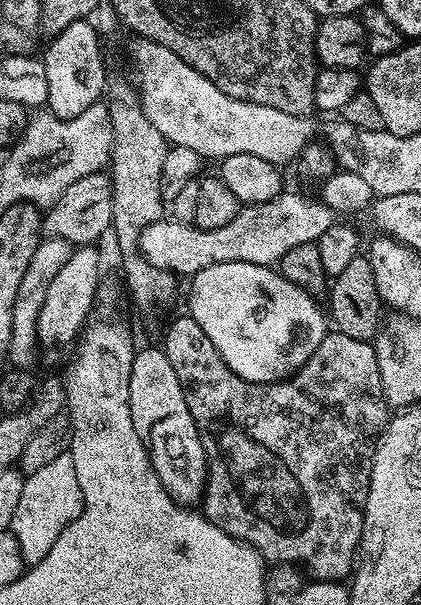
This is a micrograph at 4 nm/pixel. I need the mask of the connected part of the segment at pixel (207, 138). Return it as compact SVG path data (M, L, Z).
M141 37L135 41L131 77L136 92L146 112L146 120L150 120L172 146L190 148L204 160L219 160L246 152L250 156L262 156L267 162L285 164L295 163L302 148L315 139L312 137L316 134L316 126L311 117L226 96L213 82L206 80L202 72L190 68L186 60L174 56L174 52L162 48L162 44Z

